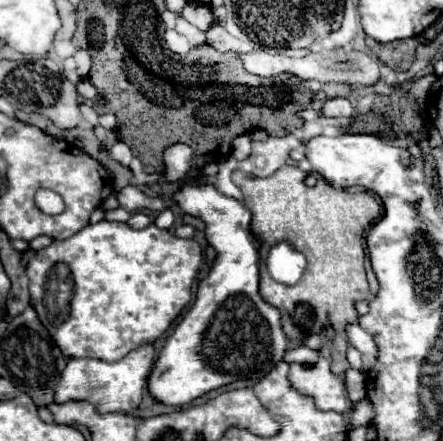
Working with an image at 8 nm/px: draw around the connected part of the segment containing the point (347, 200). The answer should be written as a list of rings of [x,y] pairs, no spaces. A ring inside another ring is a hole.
[[[282,166],[268,178],[234,172],[232,182],[244,194],[244,204],[252,212],[250,228],[260,242],[260,296],[282,312],[282,328],[290,340],[302,342],[310,332],[320,332],[326,324],[334,326],[336,338],[332,342],[332,370],[334,374],[344,374],[350,368],[346,360],[346,324],[358,322],[354,304],[366,300],[370,292],[364,270],[364,230],[370,222],[380,218],[382,207],[369,191],[346,192],[342,188],[332,188],[318,174],[314,176],[316,186],[306,186],[306,176],[308,174],[296,166]],[[282,238],[294,242],[294,246],[298,246],[298,250],[308,258],[306,274],[296,286],[274,282],[264,266],[268,248]]]

